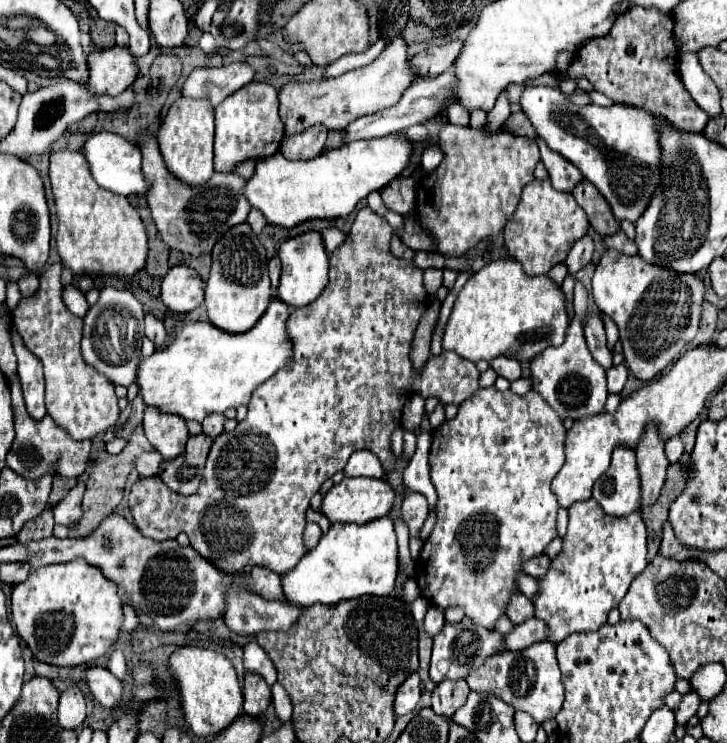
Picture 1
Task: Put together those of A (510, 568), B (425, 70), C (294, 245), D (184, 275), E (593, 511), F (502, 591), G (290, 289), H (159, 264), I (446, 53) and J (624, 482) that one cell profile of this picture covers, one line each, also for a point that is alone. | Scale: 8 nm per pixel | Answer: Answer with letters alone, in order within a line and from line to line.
A F
B I
C G
D
E
H
J

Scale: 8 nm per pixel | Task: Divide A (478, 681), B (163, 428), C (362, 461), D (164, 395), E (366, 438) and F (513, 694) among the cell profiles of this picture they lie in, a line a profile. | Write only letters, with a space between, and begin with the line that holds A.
A F
B
C
D
E

